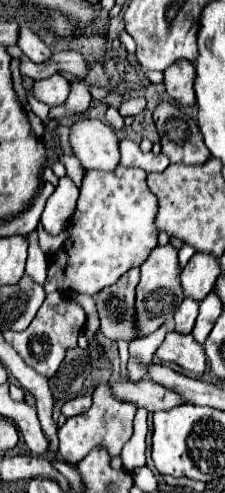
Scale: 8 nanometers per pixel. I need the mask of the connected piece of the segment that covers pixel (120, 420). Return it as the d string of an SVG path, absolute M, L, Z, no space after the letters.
M99 386L95 390L95 394L93 394L93 406L85 414L67 418L67 422L59 428L59 454L61 454L61 458L67 460L69 464L79 462L97 444L105 444L111 456L119 454L123 444L133 434L133 416L135 416L135 410L137 408L133 404L115 400L107 386Z

